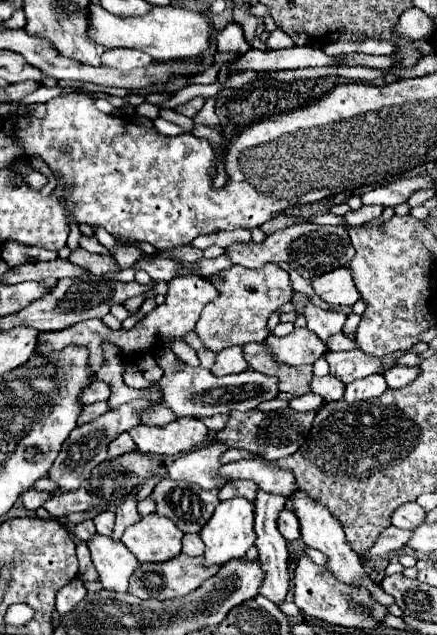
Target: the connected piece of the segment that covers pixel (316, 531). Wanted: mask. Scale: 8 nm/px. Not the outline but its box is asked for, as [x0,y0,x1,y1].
[294,491,394,605]

